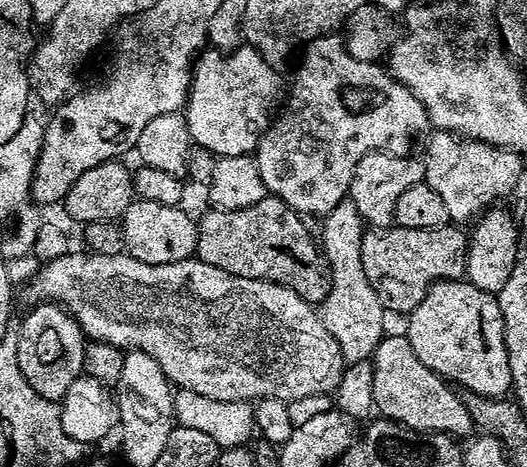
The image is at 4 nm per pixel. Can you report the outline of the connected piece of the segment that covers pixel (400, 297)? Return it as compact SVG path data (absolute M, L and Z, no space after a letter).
M371 226L364 231L361 238L361 264L365 276L379 295L379 300L388 313L403 312L410 314L421 298L431 289L431 285L439 280L458 280L467 270L467 242L469 239L462 227L448 226L437 230L409 230L398 226Z

